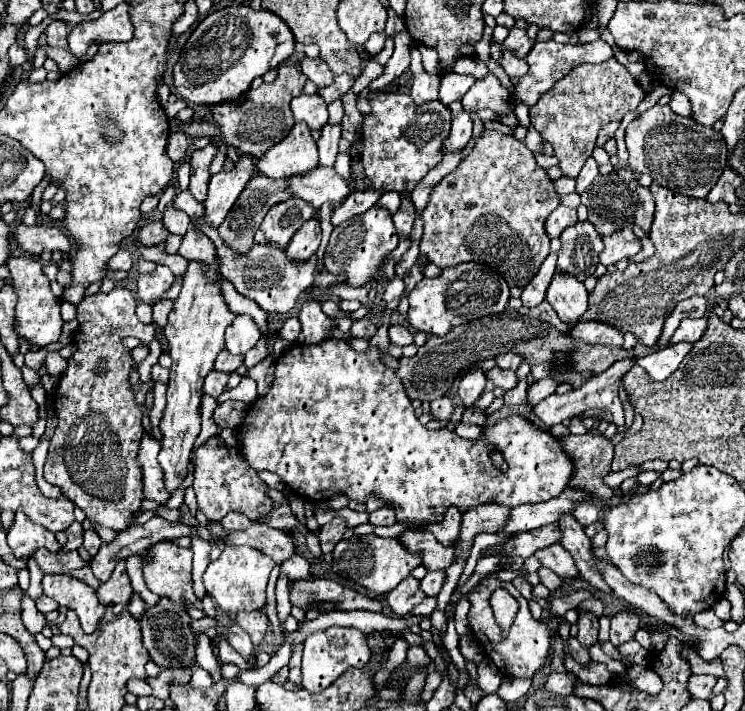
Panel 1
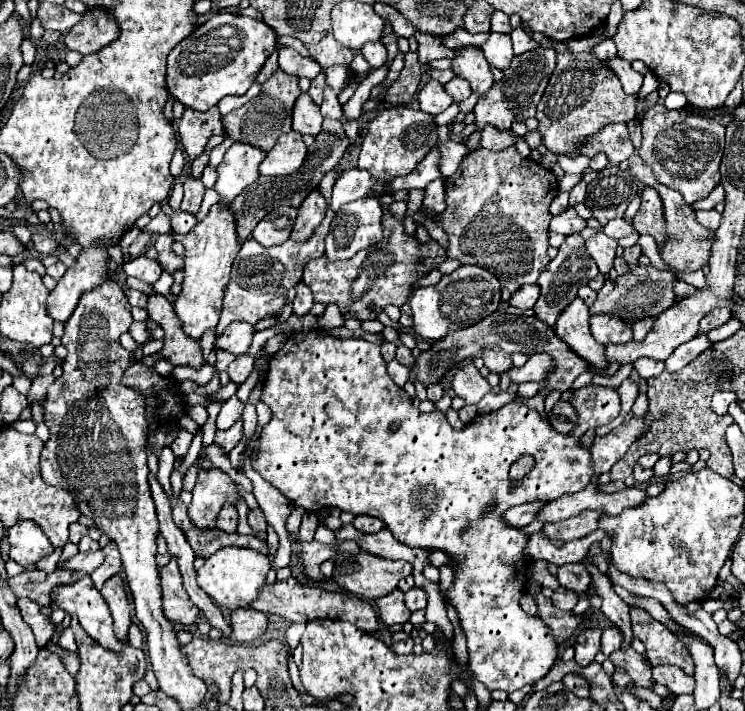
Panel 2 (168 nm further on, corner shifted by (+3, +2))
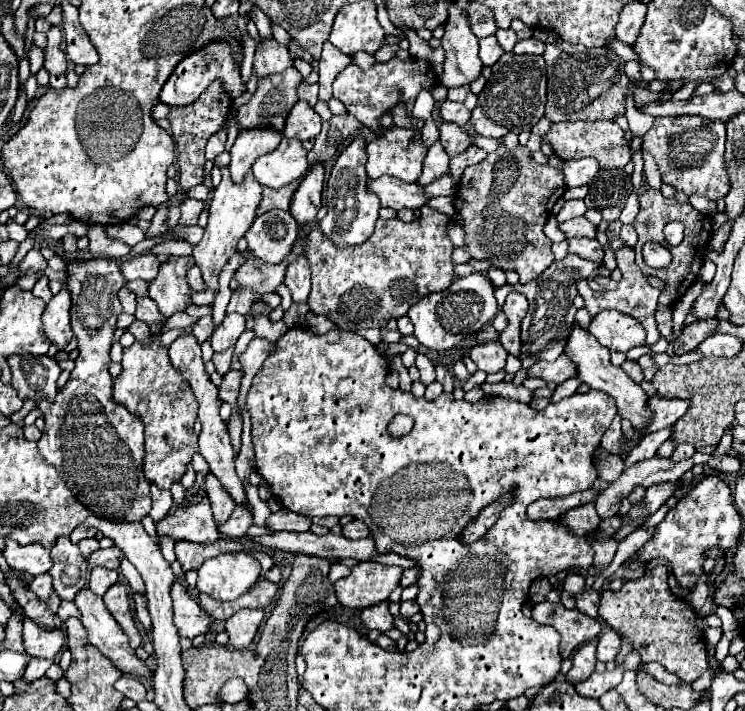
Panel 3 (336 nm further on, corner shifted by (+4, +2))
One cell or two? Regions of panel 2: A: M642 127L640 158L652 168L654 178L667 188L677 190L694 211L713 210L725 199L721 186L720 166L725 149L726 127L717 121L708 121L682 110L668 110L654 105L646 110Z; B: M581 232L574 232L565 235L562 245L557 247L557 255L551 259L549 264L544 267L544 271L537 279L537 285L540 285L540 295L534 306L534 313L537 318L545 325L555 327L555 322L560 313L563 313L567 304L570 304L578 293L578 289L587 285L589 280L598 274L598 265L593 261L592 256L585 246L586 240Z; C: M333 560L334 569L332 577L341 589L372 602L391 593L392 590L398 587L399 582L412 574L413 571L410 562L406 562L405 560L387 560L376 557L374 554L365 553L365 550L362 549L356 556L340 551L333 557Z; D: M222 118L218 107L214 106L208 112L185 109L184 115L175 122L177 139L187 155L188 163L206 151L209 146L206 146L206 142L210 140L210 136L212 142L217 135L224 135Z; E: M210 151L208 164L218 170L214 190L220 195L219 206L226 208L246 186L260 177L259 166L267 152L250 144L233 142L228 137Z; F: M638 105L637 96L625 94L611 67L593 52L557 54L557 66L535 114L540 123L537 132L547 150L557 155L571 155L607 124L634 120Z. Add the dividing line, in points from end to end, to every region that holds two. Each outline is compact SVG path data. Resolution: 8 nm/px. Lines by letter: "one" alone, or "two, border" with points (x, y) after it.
A: two, border (719, 185), (705, 197), (692, 204)
B: one
C: one
D: one
E: two, border (234, 142), (223, 154), (223, 158), (217, 167)
F: one

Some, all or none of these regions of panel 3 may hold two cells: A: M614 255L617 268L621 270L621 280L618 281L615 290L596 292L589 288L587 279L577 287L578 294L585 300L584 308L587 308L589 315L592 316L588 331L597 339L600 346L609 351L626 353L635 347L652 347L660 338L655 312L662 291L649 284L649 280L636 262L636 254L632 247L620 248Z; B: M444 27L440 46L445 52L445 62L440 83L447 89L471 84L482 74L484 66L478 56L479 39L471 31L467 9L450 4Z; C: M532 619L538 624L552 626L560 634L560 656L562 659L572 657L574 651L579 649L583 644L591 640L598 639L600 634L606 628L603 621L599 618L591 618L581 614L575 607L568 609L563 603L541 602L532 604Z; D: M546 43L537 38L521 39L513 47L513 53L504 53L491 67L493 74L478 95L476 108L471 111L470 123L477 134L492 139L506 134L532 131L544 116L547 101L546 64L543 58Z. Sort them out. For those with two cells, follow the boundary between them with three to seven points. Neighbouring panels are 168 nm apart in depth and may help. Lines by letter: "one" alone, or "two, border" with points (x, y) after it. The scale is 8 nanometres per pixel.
A: two, border (592, 317), (603, 309), (621, 311), (631, 315), (645, 331), (646, 344)
B: one
C: one
D: two, border (513, 53), (527, 53), (541, 55)

